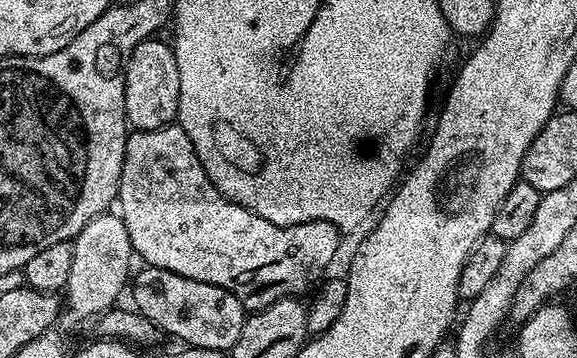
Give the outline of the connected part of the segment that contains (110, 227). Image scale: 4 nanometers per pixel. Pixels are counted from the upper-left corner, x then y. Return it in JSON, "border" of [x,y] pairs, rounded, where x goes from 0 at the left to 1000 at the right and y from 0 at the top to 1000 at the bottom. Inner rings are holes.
{"border":[[[180,598],[163,609],[132,654],[123,682],[127,726],[113,807],[113,872],[137,894],[170,888],[187,860],[201,858],[206,824],[215,824],[224,793],[220,746],[231,729],[231,696],[224,676],[224,642],[217,642],[213,606]]]}

